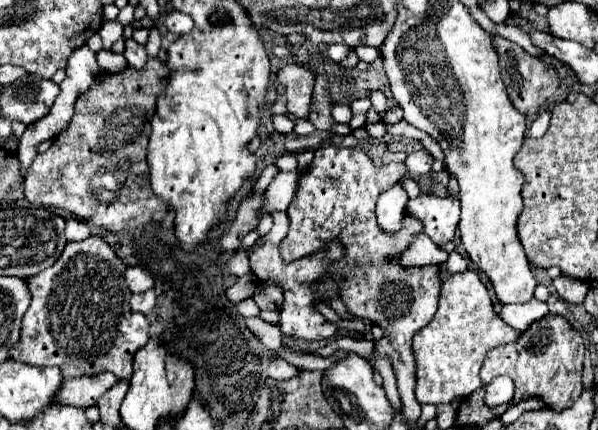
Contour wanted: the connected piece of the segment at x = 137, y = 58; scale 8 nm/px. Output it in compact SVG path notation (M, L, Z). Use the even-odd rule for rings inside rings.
M125 38L125 52L123 56L127 58L129 66L135 66L135 68L143 68L145 66L145 60L147 60L147 52L145 52L145 46L141 46L139 42L135 42L133 38Z

